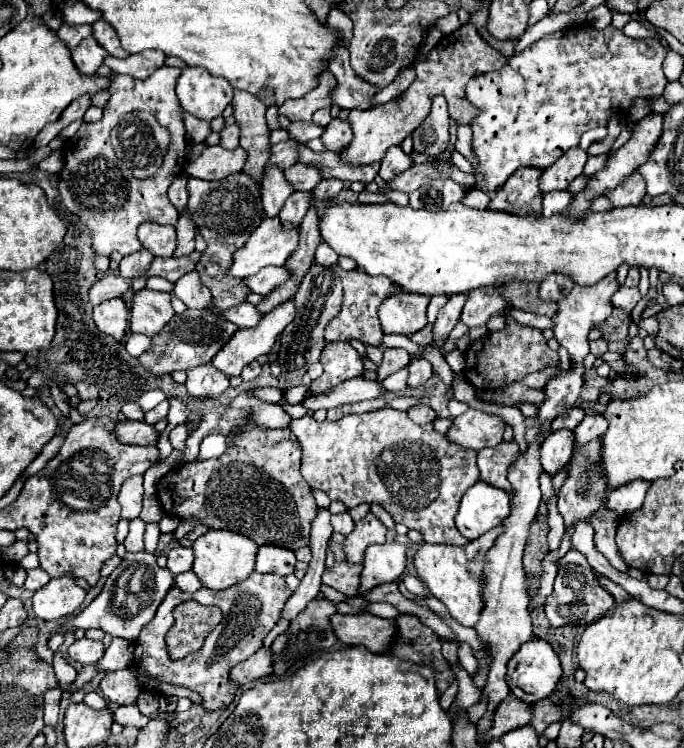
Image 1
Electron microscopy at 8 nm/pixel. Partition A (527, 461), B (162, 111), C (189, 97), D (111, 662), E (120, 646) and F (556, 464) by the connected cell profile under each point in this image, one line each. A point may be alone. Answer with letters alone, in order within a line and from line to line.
A
B
C
D E
F

